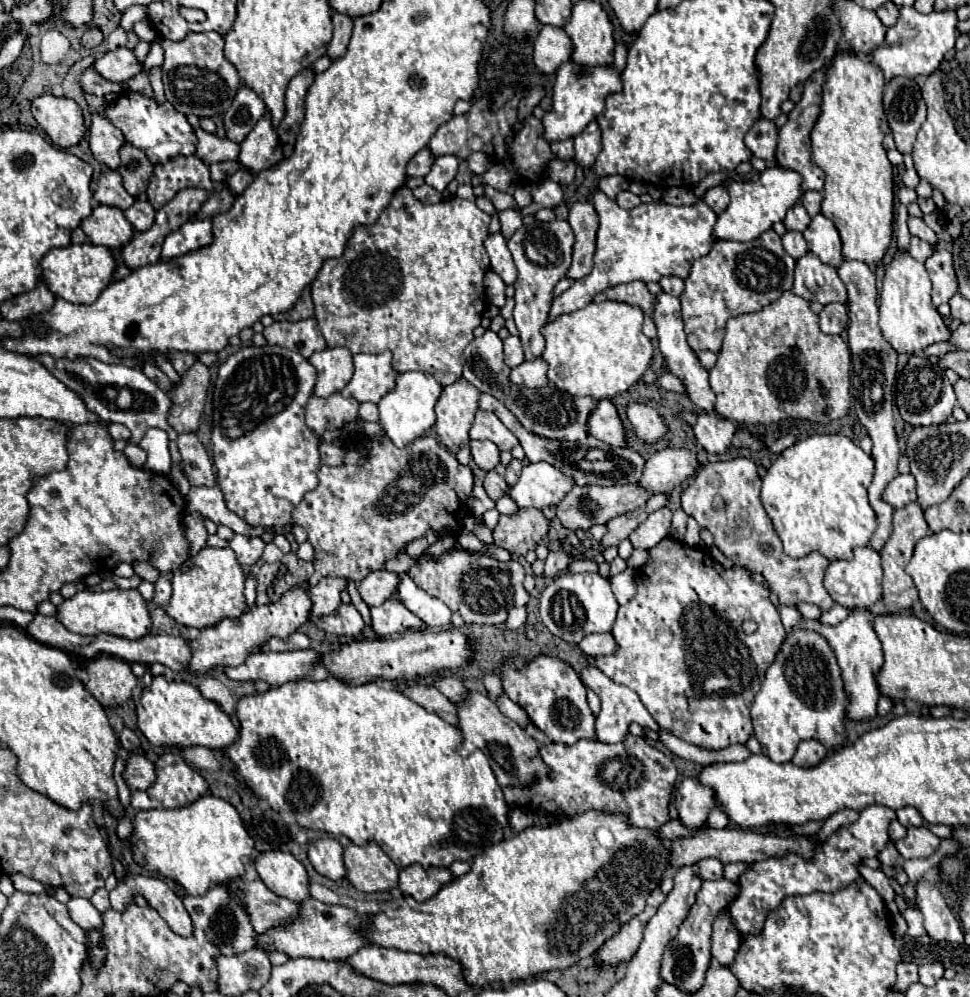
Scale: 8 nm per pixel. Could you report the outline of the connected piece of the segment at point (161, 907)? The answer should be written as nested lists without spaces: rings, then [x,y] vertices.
[[[133,876],[131,878],[131,894],[141,894],[155,908],[161,918],[171,926],[173,932],[181,936],[191,936],[193,926],[187,910],[183,908],[181,898],[161,880],[149,876]]]

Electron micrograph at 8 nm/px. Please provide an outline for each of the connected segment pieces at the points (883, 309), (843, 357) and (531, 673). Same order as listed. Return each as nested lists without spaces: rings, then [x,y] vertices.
[[[897,252],[885,268],[881,298],[879,298],[879,326],[887,342],[901,352],[917,352],[935,342],[949,342],[953,330],[943,322],[941,314],[931,304],[931,282],[925,266],[905,252]]]
[[[785,292],[777,302],[753,314],[741,314],[727,320],[723,348],[715,368],[709,372],[711,390],[717,396],[715,410],[719,416],[737,424],[771,424],[785,418],[811,420],[829,424],[847,414],[851,404],[851,354],[841,336],[827,336],[819,330],[819,318],[811,312],[809,302],[793,292]]]
[[[511,656],[501,662],[503,692],[519,704],[531,718],[531,722],[547,734],[549,740],[571,746],[577,740],[597,740],[595,716],[587,704],[587,690],[579,674],[559,658],[535,656],[519,658]]]

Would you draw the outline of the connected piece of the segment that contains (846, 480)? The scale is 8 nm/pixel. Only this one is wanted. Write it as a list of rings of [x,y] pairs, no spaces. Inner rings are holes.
[[[815,434],[783,450],[763,478],[761,502],[783,542],[787,556],[819,552],[827,560],[849,560],[853,548],[865,546],[877,528],[867,500],[873,458],[841,434]]]

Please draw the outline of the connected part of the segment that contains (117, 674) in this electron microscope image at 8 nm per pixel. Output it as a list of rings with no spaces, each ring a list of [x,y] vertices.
[[[107,654],[95,656],[87,664],[87,674],[87,690],[107,708],[121,706],[125,700],[131,698],[131,692],[137,686],[131,664]]]

